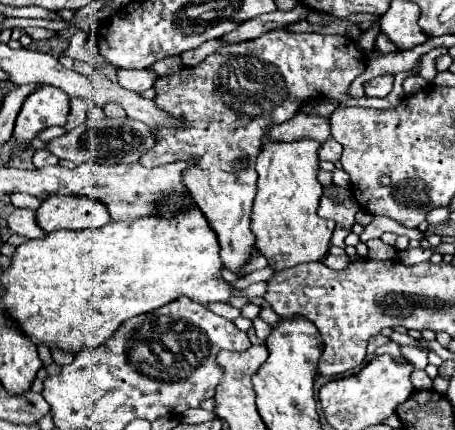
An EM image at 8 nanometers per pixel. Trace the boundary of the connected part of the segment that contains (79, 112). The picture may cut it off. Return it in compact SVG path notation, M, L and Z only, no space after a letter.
M72 98L70 104L72 104L72 108L70 108L68 122L66 122L66 126L64 126L66 130L74 130L76 126L80 126L80 124L86 120L88 110L94 106L94 104L88 102L88 100L76 100L76 98Z

